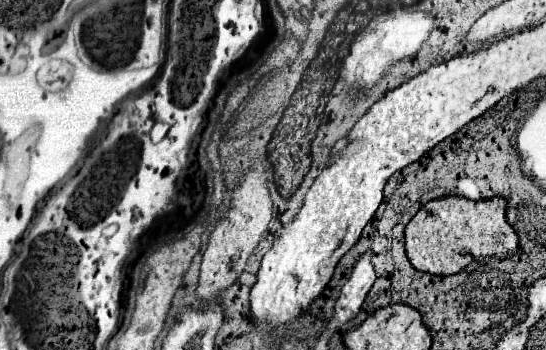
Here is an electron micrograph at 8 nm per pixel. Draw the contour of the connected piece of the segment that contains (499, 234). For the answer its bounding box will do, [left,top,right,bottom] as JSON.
[405,196,517,276]

